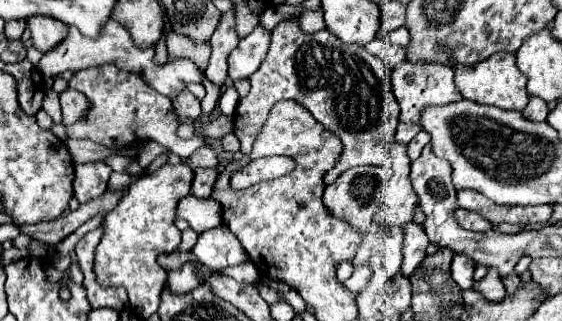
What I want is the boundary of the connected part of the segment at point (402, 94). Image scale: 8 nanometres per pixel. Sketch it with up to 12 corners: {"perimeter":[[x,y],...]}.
{"perimeter":[[405,59],[390,83],[402,123],[462,95],[452,67]]}

